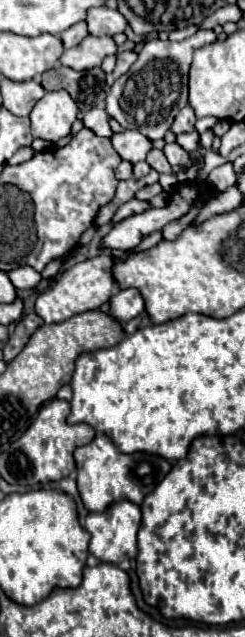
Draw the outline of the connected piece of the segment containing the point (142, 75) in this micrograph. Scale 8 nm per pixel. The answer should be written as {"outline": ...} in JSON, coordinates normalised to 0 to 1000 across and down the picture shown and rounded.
{"outline":[[[808,49],[751,64],[604,64],[531,111],[457,133],[433,165],[441,181],[506,203],[555,203],[612,221],[669,218],[727,174],[767,165],[767,108],[784,99],[784,83],[882,64],[890,58],[873,49]]]}

